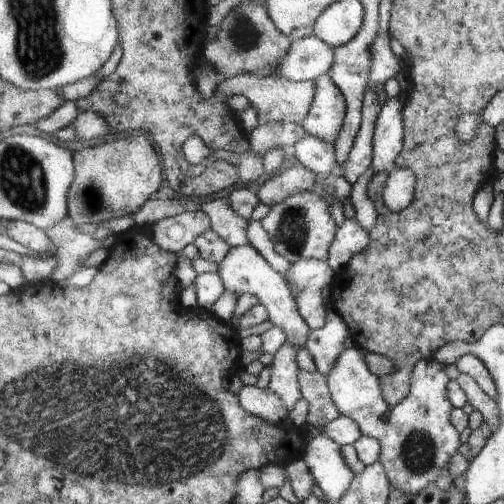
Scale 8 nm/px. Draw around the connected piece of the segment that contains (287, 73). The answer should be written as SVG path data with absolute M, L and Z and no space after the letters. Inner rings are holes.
M316 35L293 41L288 55L278 63L275 75L295 82L316 81L331 70L335 55L335 48Z

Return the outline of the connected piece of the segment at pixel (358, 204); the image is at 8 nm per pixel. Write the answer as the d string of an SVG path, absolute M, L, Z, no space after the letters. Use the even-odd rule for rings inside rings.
M369 168L353 185L354 187L350 194L351 202L353 202L355 211L357 211L356 219L369 234L377 226L378 221L375 203L367 196L367 186L369 186L369 180L374 174L375 172L372 168Z

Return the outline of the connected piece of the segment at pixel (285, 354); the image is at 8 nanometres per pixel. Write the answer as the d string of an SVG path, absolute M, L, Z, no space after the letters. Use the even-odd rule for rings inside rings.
M285 343L274 355L272 377L270 378L271 389L287 407L288 414L295 408L297 401L303 397L299 380L299 366L297 366L298 348L291 343Z

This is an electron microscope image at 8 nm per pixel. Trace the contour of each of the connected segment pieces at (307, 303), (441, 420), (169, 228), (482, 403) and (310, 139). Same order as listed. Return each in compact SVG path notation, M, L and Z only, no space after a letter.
M301 259L291 265L290 273L284 276L298 304L298 311L311 329L326 325L328 312L323 302L323 288L331 287L336 272L323 259L306 263Z
M353 346L344 350L339 356L333 370L328 374L328 385L333 402L341 411L342 415L353 418L358 422L361 432L368 437L379 440L382 446L380 461L384 464L390 477L393 488L404 490L409 494L419 494L426 486L435 483L441 470L447 468L451 456L457 454L461 448L461 434L451 422L451 413L454 406L447 396L447 384L449 375L446 373L445 364L437 359L418 362L412 372L412 385L407 398L399 404L391 406L383 396L380 378L367 366L367 352Z
M196 210L162 218L151 225L149 230L161 250L177 254L211 228L210 216L203 210Z
M461 372L461 376L455 380L463 392L465 392L468 403L474 410L480 412L482 422L491 427L492 434L496 433L501 426L501 411L496 400L493 400L476 381L468 374Z
M304 136L293 146L292 152L302 165L315 171L319 176L330 175L340 170L336 148L316 136Z

